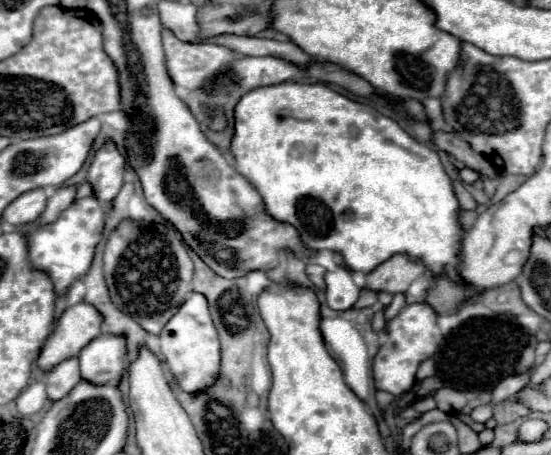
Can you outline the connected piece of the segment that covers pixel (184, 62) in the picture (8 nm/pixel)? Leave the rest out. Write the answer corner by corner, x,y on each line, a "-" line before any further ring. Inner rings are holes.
163,30
163,48
173,82
189,90
197,90
207,76
237,58
237,54
225,46
187,44
169,34
169,30

